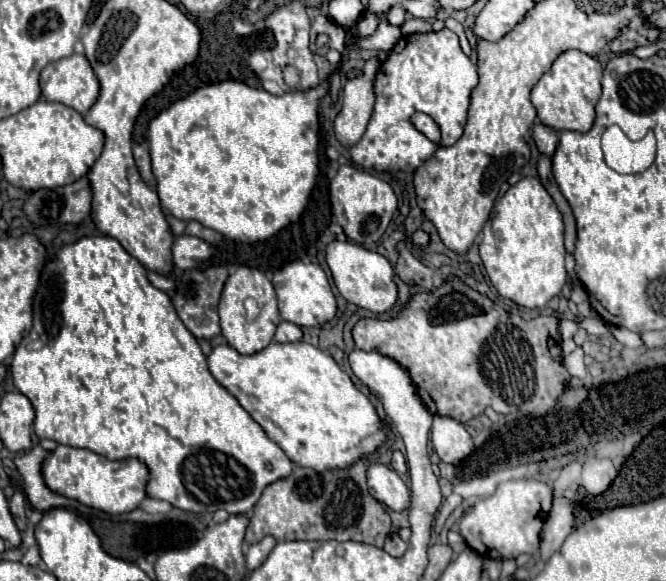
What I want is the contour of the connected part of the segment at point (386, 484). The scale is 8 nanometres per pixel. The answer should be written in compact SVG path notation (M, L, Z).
M372 464L368 468L368 488L378 502L384 502L394 512L402 512L410 506L406 482L384 464Z

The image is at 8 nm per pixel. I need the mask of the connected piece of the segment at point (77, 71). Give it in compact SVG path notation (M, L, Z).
M84 54L48 64L40 74L42 98L62 102L80 114L86 114L100 96L100 82Z

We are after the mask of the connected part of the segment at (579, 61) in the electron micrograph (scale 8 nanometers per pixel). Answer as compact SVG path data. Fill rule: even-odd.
M580 50L564 52L532 88L532 104L538 110L538 120L544 126L550 126L554 132L562 130L588 132L596 118L594 108L596 102L600 100L600 80L602 80L602 66L596 58Z

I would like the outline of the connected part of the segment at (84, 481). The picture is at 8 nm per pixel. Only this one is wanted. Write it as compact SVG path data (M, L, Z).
M58 446L54 452L50 452L48 460L44 460L44 480L48 480L48 488L52 488L54 492L74 498L90 508L108 514L124 514L136 510L142 500L148 498L146 484L150 480L150 470L136 458L108 460L92 450Z

